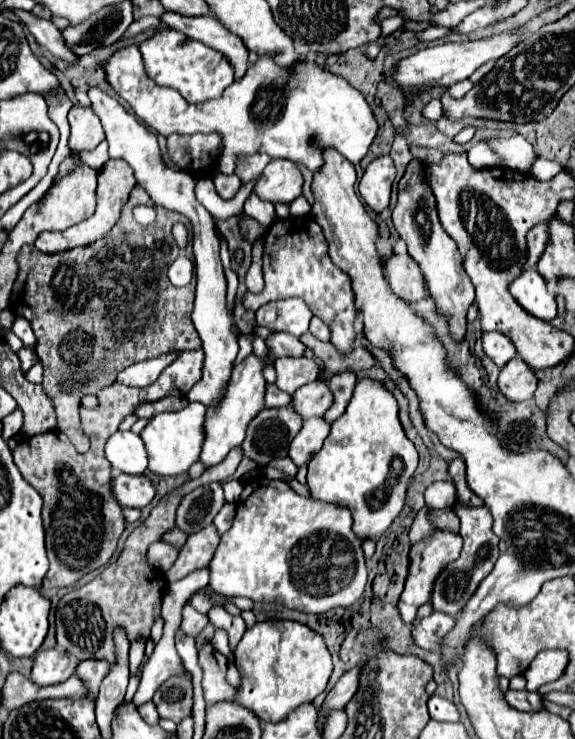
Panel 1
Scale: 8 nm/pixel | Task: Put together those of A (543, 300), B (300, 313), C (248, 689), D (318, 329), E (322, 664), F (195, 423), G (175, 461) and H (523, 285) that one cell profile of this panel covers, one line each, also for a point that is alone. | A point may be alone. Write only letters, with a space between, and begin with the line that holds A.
A H
B
C E
D
F G

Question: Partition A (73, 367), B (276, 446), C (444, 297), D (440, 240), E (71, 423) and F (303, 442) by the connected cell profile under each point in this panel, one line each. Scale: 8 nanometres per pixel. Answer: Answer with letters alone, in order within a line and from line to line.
A E
B
C D
F

